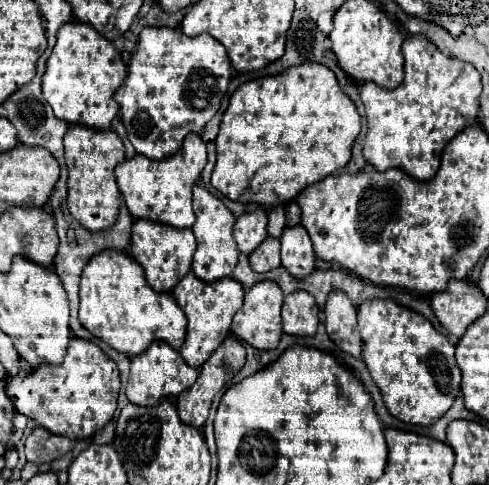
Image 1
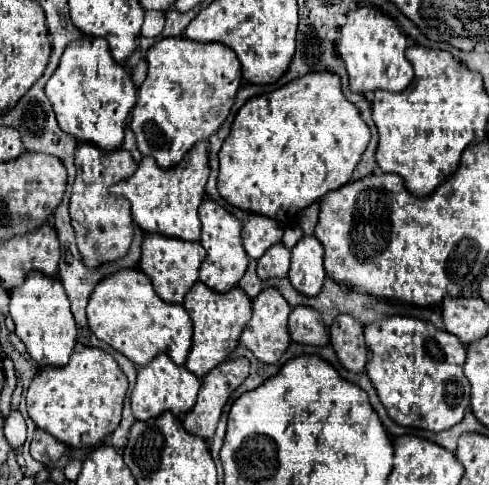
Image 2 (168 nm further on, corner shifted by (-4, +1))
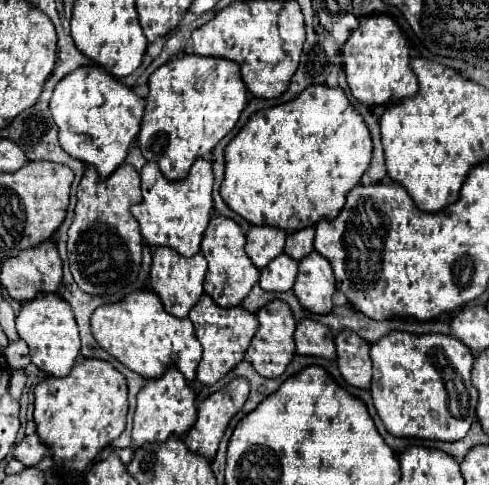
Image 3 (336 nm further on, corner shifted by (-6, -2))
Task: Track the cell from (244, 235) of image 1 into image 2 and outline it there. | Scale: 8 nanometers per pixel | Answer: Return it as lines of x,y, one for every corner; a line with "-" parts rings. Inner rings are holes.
251,214
241,230
245,252
249,254
249,258
255,260
263,256
267,248
281,242
281,236
283,236
283,226
277,220
261,214

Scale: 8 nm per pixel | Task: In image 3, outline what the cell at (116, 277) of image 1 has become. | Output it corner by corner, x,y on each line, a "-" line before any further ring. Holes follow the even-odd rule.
133,291
119,303
101,305
91,317
91,333
101,349
125,367
131,367
131,371
139,373
143,379
161,377
169,367
175,367
183,373
187,383
195,381
201,343
195,337
193,323
163,311
153,291

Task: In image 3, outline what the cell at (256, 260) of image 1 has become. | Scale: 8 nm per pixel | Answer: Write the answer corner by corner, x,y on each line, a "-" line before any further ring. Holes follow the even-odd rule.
285,253
275,257
265,269
261,269
259,285
263,291
289,291
297,277
297,263

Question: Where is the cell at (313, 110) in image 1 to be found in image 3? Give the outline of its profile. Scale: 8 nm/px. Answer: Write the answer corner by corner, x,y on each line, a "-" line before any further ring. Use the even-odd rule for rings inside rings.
315,85
315,87
307,87
297,99
289,101
289,103
283,103
283,105
277,105
277,107
267,107
267,109
261,109
257,111
249,121
247,125
235,135
235,139
227,145
225,149
225,179
223,179
223,185
221,185
221,195
223,195
223,201
235,211
239,213
243,219
247,219
249,223
253,225
269,225
269,227
277,227
277,229
283,229
285,233
297,233
299,229
305,229
305,227
315,227
321,219
335,219
339,215
339,211
343,209
345,205
345,197
347,193
361,183
361,177
363,173
367,171
369,163
371,163
371,155
373,155
373,141
371,141
371,135
369,135
369,129
363,121
363,117
351,107
347,95
343,93
341,87
327,87
327,85

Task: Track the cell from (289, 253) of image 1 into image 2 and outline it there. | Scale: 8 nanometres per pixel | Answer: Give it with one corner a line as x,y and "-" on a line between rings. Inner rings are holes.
303,236
291,248
289,280
295,290
305,296
315,296
325,280
323,248
315,236

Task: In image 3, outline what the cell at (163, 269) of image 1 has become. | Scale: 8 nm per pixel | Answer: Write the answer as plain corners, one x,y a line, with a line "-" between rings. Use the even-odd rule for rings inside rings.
157,247
153,251
151,289
159,295
167,313
171,313
175,317
187,317
191,307
203,295
205,271
207,271
207,261
203,259
201,253
197,253
195,257
183,257
183,255
175,255
175,251
171,251
167,247

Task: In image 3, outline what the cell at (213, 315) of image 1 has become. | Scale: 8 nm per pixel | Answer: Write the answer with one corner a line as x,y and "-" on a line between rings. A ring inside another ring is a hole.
203,295
199,303
191,309
189,319
195,327
195,335
203,345
203,357
197,367
197,381
205,385
217,383
225,373
229,373
235,365
243,361
243,355
257,331
257,317
249,311
243,311
243,307
231,307
223,309
219,307
211,297

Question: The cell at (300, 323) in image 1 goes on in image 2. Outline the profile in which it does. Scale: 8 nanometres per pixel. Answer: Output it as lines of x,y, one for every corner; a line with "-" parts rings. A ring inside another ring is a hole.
295,306
289,314
289,334
291,340
311,346
325,346
329,342
329,334
325,330
321,312
309,306

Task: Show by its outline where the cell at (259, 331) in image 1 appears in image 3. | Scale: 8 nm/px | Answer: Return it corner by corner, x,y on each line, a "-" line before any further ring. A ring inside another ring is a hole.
283,301
267,303
267,307
263,307
263,311
257,313
257,319
259,319
259,329
251,341
251,347
247,349
245,361
249,361
261,377
275,379
287,369
287,365
295,355
295,343
293,343
295,319
291,315
291,309

